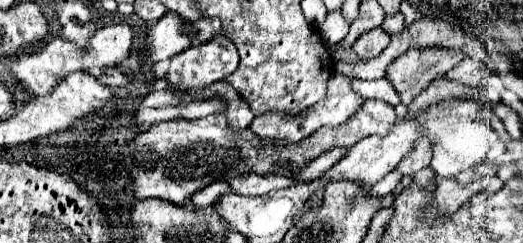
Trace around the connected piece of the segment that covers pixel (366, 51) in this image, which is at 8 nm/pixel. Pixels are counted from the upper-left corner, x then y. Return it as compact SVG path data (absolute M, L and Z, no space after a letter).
M379 27L379 29L373 29L373 31L363 33L352 47L361 59L369 60L378 57L388 44L389 37Z

